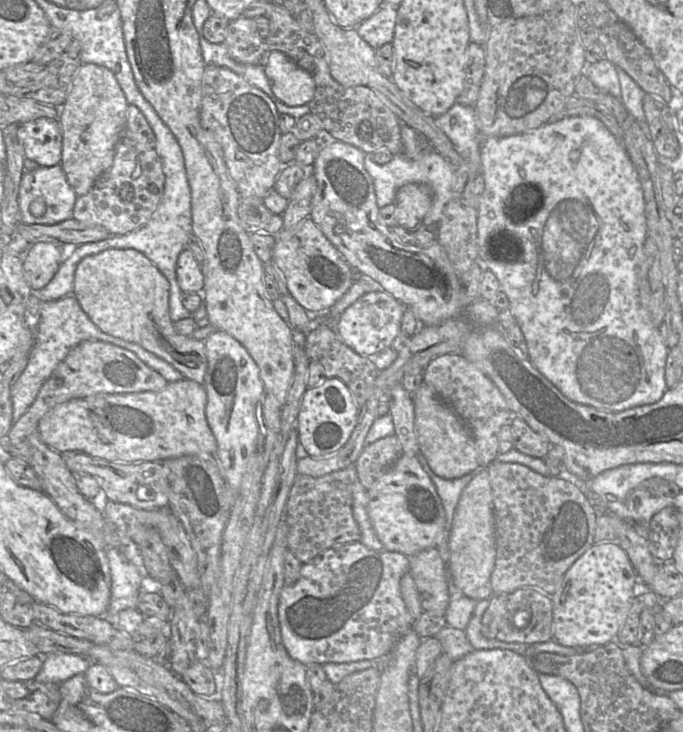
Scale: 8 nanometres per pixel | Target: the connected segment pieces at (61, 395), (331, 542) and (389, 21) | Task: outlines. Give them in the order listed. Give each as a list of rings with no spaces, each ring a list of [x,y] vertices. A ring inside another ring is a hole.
[[[98,340],[84,341],[74,347],[59,363],[40,388],[28,410],[13,423],[3,442],[7,445],[10,441],[26,439],[37,430],[39,421],[47,412],[69,400],[96,394],[157,392],[163,390],[167,384],[167,380],[161,374],[145,364],[133,352]]]
[[[337,470],[318,478],[297,475],[289,492],[284,519],[288,525],[288,550],[302,564],[329,548],[359,542],[361,531],[353,516],[352,481],[348,470]]]
[[[382,4],[368,19],[357,28],[359,36],[373,49],[377,50],[387,43],[392,43],[396,24],[397,7]]]

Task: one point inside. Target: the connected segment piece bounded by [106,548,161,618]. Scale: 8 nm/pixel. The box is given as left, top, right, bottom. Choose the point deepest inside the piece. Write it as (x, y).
(128, 581)

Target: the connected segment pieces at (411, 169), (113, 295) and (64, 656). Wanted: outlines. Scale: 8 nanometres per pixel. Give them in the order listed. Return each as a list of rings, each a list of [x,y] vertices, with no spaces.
[[[402,124],[401,137],[404,152],[393,156],[386,164],[377,164],[372,159],[373,154],[365,154],[364,167],[373,181],[376,203],[379,208],[394,203],[397,190],[406,184],[416,183],[428,186],[433,195],[432,205],[417,229],[430,228],[433,229],[437,235],[437,227],[442,218],[444,207],[453,196],[455,170],[448,161],[434,150],[412,127]]]
[[[107,249],[86,256],[76,267],[71,295],[76,297],[82,310],[102,332],[139,344],[170,363],[184,378],[203,385],[207,370],[204,341],[176,332],[169,315],[169,282],[144,254],[135,249]]]
[[[52,653],[48,655],[37,655],[37,656],[43,656],[43,664],[41,670],[36,675],[34,680],[41,683],[60,684],[75,675],[83,674],[92,663],[91,660],[85,657],[69,653]]]

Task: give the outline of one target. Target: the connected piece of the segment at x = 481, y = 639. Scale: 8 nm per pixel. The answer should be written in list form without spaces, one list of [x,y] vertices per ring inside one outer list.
[[[489,599],[476,603],[471,619],[466,627],[465,634],[474,650],[505,649],[524,655],[528,645],[520,643],[506,643],[496,639],[487,639],[481,633],[483,614],[489,606]]]

